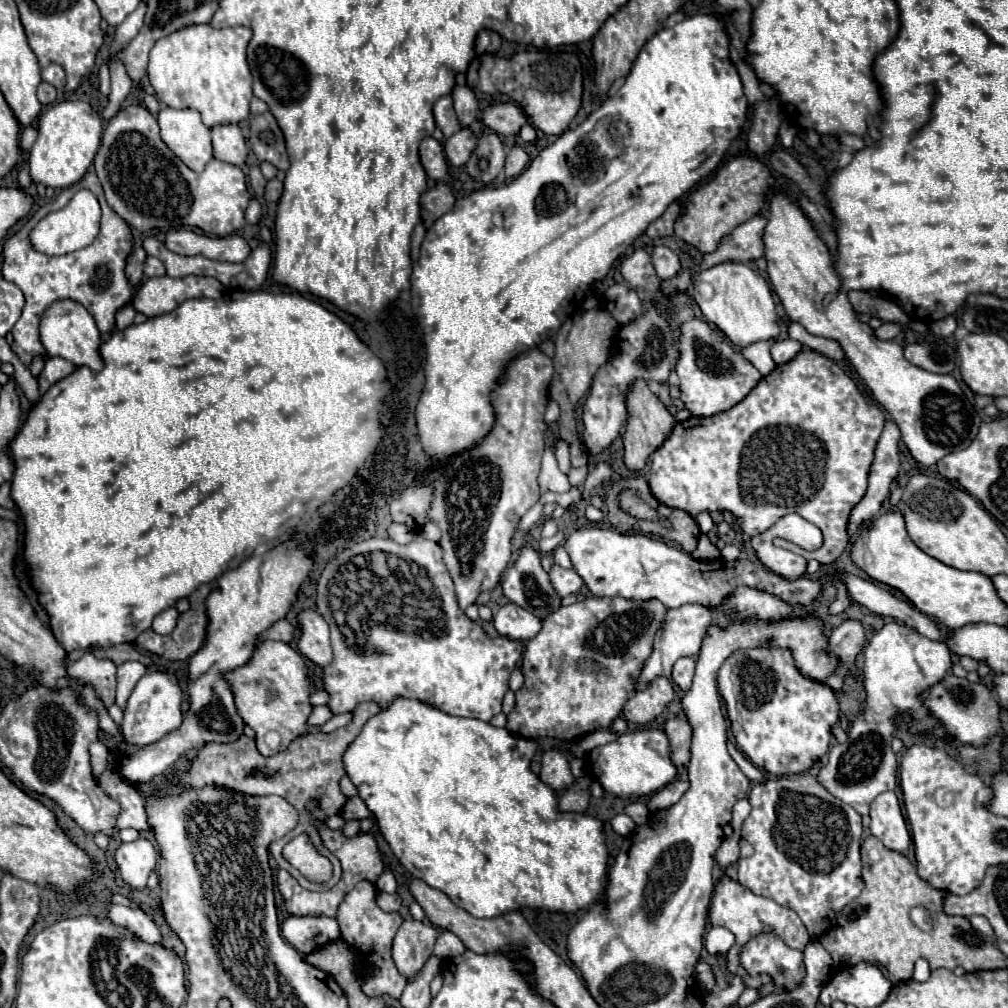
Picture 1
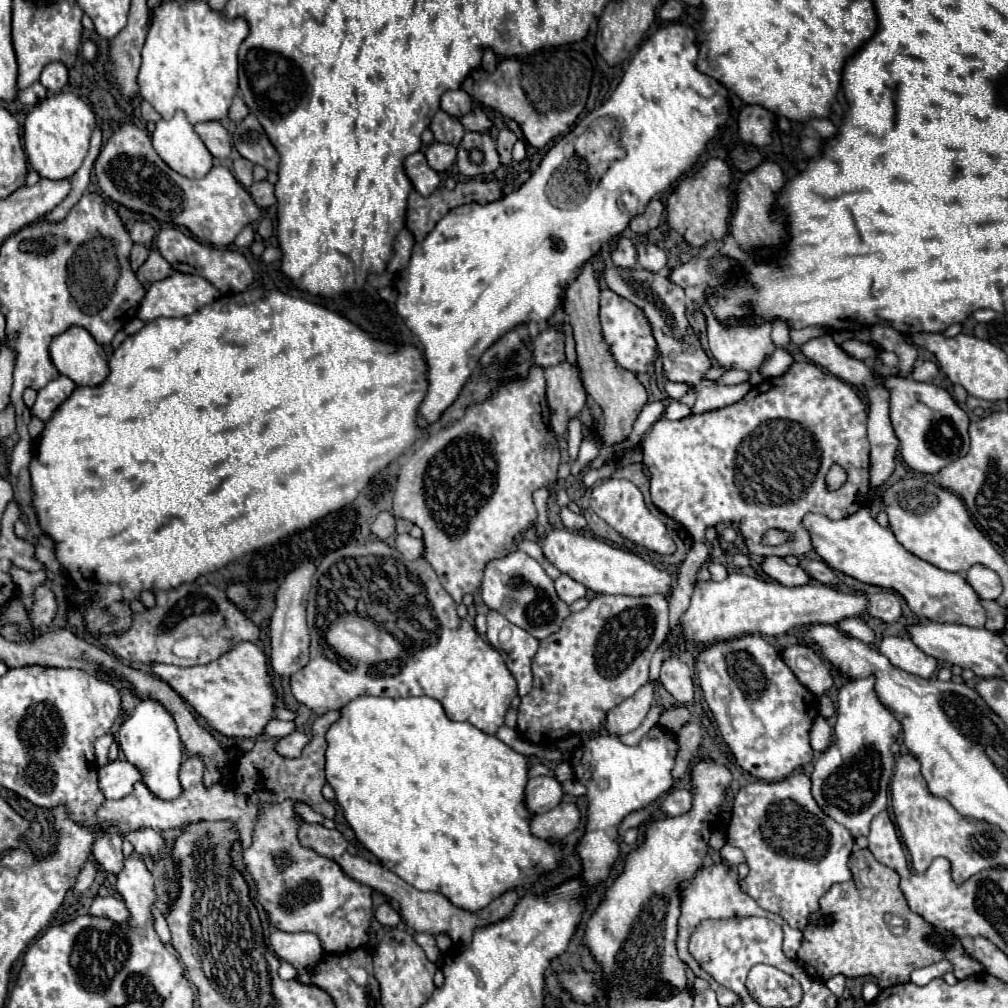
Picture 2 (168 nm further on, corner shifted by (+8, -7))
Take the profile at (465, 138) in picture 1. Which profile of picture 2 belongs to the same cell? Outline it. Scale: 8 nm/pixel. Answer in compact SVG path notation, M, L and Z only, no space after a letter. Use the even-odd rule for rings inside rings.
M433 142L433 144L425 150L425 158L427 158L427 164L429 164L435 172L443 172L443 170L449 170L449 166L455 162L455 158L457 158L457 148L451 146L451 144Z

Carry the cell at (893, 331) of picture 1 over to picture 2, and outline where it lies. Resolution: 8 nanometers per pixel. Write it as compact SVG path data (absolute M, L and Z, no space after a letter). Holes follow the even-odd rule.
M845 340L841 344L841 348L849 356L853 356L855 360L861 360L861 362L871 362L875 358L875 354L877 354L877 348L873 344L863 344L859 340Z

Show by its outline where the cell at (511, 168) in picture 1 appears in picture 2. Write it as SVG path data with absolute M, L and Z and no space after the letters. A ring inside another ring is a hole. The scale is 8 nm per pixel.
M503 128L497 136L497 152L501 156L503 166L509 166L509 162L511 162L511 150L513 150L515 140L517 140L517 136L509 128Z

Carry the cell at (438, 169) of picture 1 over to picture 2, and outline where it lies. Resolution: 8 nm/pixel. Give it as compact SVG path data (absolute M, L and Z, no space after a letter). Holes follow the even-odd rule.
M415 152L415 154L407 156L403 168L405 168L405 174L411 180L413 188L421 196L431 196L435 192L435 188L439 186L439 174L429 168L423 152Z

